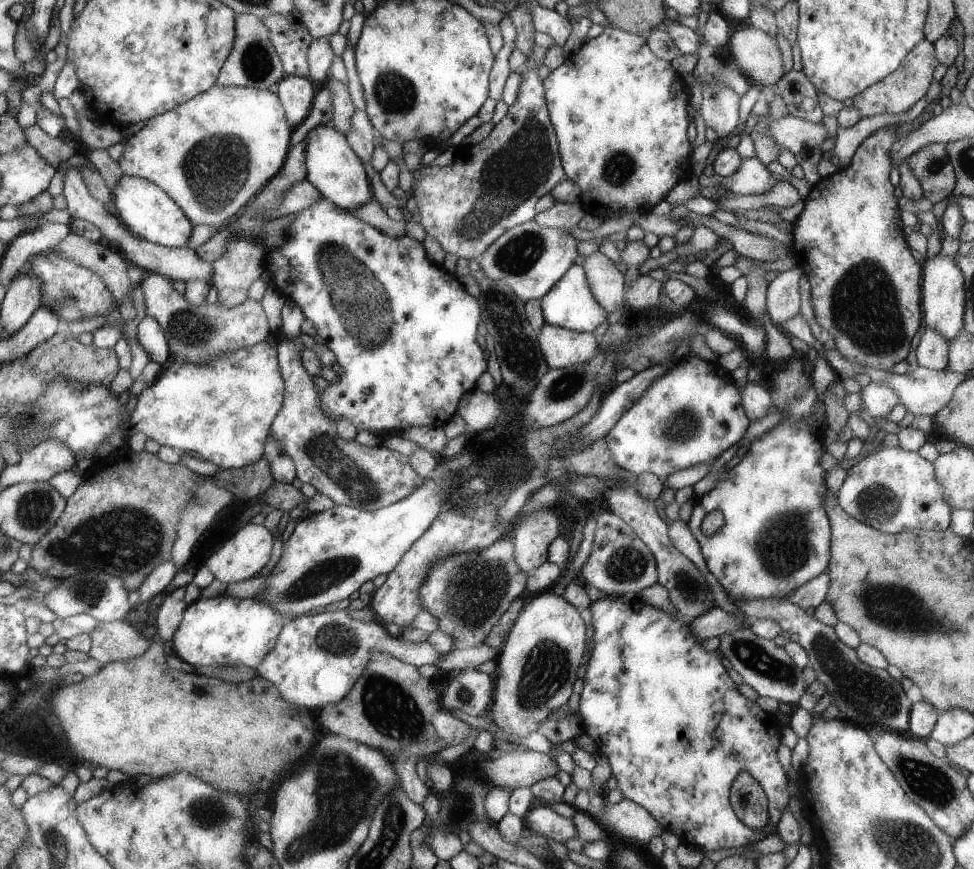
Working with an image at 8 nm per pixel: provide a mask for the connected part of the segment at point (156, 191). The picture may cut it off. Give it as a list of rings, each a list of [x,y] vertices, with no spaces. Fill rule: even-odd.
[[[123,175],[113,192],[115,199],[112,207],[118,212],[120,222],[138,238],[165,247],[184,247],[190,242],[194,225],[159,185],[145,178]]]

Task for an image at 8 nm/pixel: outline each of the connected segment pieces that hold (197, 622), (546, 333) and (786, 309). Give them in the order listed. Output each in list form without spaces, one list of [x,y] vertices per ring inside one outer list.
[[[226,593],[214,598],[200,597],[184,611],[171,647],[178,657],[196,669],[236,665],[256,669],[275,647],[284,625],[284,617],[262,599],[239,599]]]
[[[546,322],[538,332],[538,341],[551,369],[587,363],[595,358],[599,348],[593,333],[576,332]]]
[[[800,265],[779,272],[776,278],[767,284],[766,308],[775,325],[790,320],[800,313],[800,278],[803,270]]]

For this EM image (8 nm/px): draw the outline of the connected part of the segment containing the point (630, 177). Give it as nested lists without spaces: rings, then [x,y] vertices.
[[[605,27],[600,36],[593,39],[587,39],[584,44],[576,51],[567,55],[566,60],[550,72],[548,77],[543,80],[546,89],[547,107],[550,109],[551,123],[554,125],[555,132],[558,134],[559,156],[562,158],[562,165],[566,178],[572,180],[575,186],[581,190],[580,203],[589,212],[594,211],[598,217],[622,218],[623,215],[631,212],[648,212],[656,204],[666,199],[671,190],[680,182],[686,181],[688,170],[690,170],[690,152],[692,146],[686,136],[686,128],[690,124],[686,108],[688,108],[688,92],[686,92],[686,83],[678,78],[674,72],[670,61],[661,59],[652,52],[647,43],[646,35],[639,35],[619,29],[616,27]]]

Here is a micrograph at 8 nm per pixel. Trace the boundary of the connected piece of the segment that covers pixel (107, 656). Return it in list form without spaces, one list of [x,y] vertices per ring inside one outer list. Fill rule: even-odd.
[[[102,621],[90,636],[93,645],[88,654],[100,666],[141,657],[152,644],[129,622]]]

